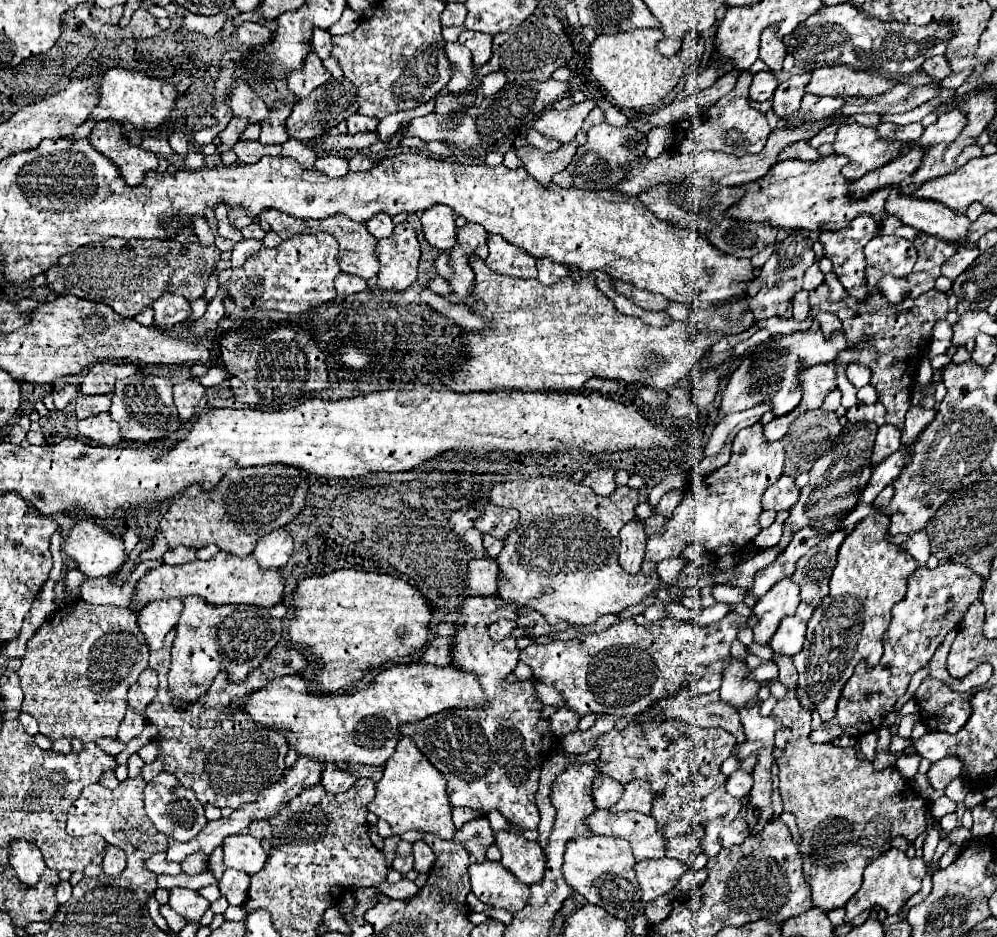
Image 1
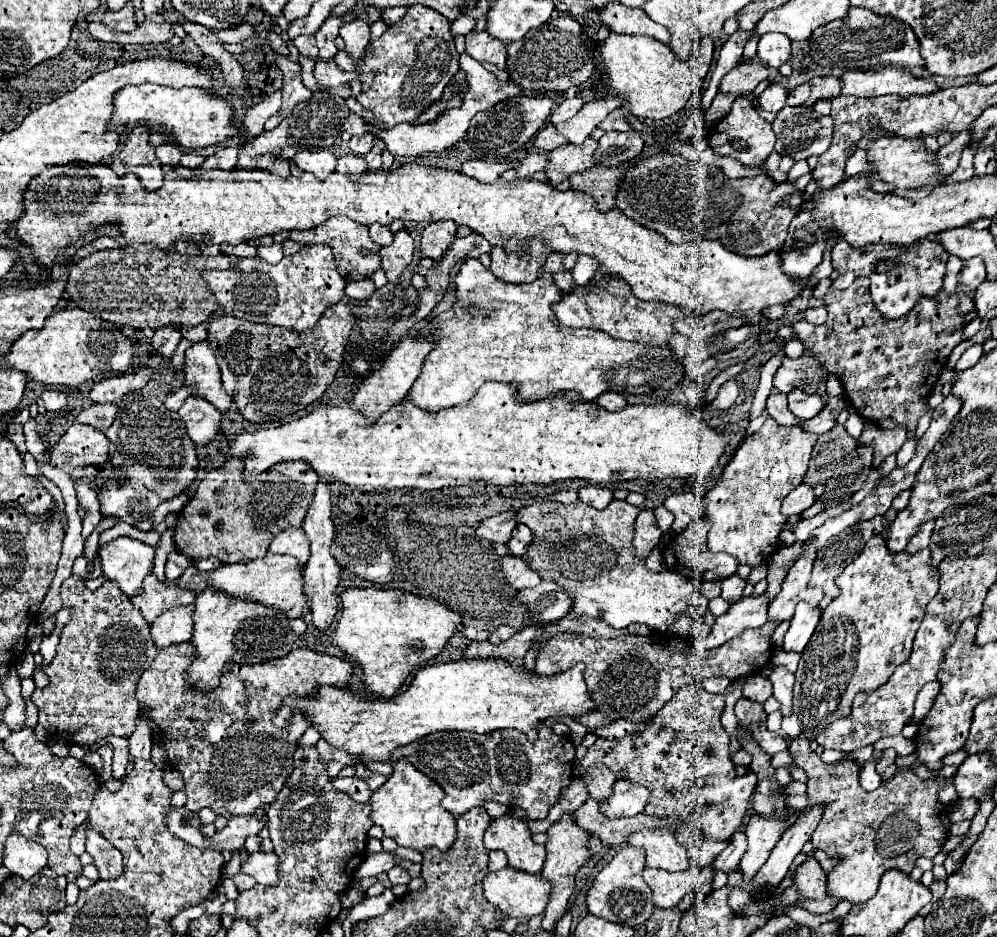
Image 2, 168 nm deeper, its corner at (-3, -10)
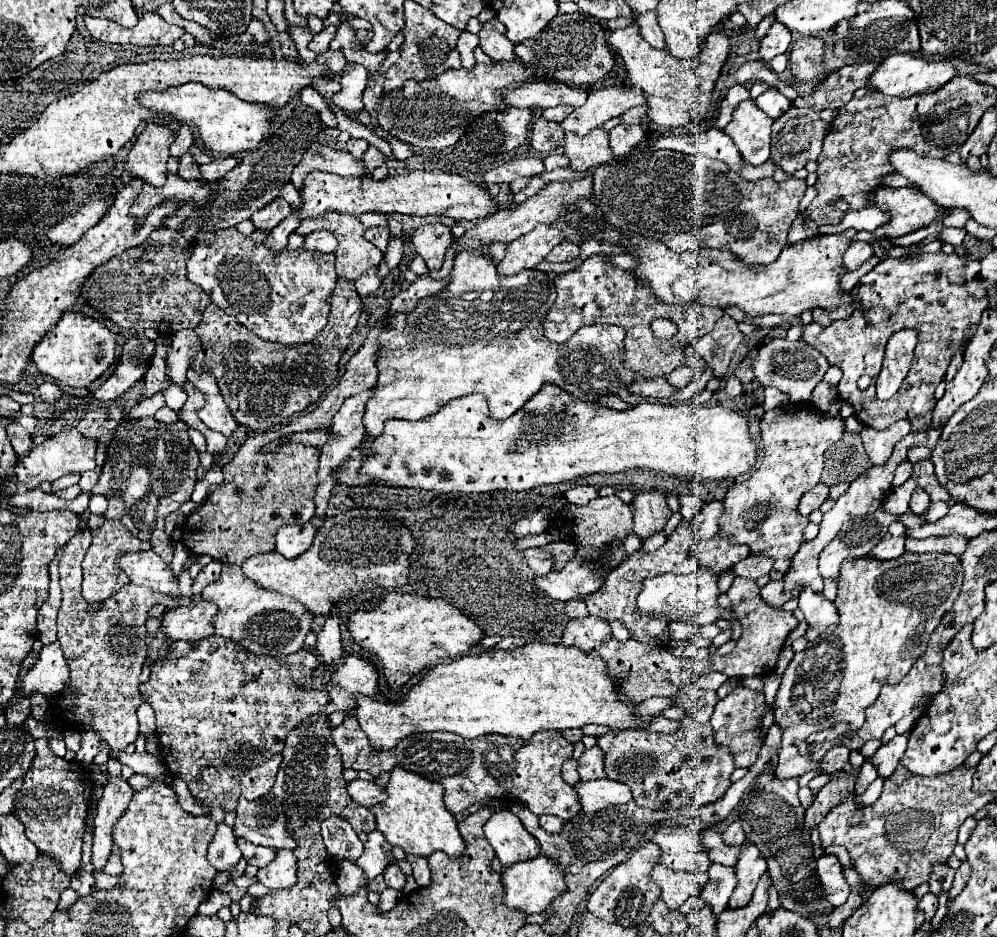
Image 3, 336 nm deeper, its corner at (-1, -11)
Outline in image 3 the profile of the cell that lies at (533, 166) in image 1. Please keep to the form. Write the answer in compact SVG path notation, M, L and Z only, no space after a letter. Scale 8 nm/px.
M603 127L589 131L585 137L579 137L577 133L565 133L563 149L565 155L571 159L569 167L583 173L613 159L613 151L609 147L609 133Z

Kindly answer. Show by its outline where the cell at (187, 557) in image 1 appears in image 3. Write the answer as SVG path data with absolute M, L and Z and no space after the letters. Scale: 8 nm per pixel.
M155 419L121 421L109 443L101 477L93 487L93 493L99 493L109 501L107 517L119 519L133 537L149 541L153 551L159 553L165 563L171 563L173 557L171 537L165 533L165 517L191 499L197 483L195 473L199 467L199 453L189 441L187 429L189 427L183 421L173 425Z

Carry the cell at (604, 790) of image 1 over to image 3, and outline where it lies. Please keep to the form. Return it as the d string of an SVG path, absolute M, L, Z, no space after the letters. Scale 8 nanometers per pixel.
M591 747L591 749L585 749L583 755L577 759L579 767L579 777L583 781L589 781L589 779L595 779L595 777L605 777L605 771L603 771L603 753L599 747Z

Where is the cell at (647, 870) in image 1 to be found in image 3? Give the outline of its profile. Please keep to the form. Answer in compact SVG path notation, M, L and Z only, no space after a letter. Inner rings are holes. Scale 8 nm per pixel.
M665 865L653 867L653 881L661 887L661 899L671 907L679 909L689 897L701 893L707 885L707 873L689 873L689 871L673 871ZM699 881L699 885L697 885Z

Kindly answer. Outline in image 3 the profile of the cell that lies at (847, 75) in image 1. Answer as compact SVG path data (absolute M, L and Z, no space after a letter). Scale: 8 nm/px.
M891 55L883 61L883 65L871 75L869 87L877 89L883 95L895 95L895 97L913 97L925 91L937 91L941 89L951 77L955 77L955 67L949 59L927 59L923 55Z

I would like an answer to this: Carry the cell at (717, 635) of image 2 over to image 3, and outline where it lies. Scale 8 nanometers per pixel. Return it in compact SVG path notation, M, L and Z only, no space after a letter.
M773 581L767 583L763 589L761 589L761 595L763 595L763 599L767 601L767 603L771 603L771 605L775 605L775 607L781 607L786 601L791 598L798 597L801 592L801 587L798 586L792 593L784 594L784 581Z

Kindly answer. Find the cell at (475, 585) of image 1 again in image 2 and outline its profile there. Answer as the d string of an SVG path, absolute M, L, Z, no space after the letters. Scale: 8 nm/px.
M505 556L503 558L503 576L513 590L523 590L523 588L533 588L541 582L537 572L527 568L527 564L517 558L517 556Z

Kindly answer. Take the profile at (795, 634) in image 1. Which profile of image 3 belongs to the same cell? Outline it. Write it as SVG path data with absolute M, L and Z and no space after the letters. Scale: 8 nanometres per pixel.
M803 589L799 595L799 609L805 615L805 621L809 625L805 637L809 641L821 637L821 633L825 633L825 629L837 625L839 621L839 613L833 605L833 601L827 601L823 595L813 593L813 589Z

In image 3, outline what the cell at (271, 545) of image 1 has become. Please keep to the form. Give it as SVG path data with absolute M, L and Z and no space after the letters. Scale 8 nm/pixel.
M309 521L305 525L287 525L277 533L277 549L283 557L295 559L305 553L315 537L315 525Z

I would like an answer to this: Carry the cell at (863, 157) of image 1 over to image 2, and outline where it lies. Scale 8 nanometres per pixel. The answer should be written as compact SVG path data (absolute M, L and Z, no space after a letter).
M877 138L871 140L867 146L867 162L875 168L879 182L873 182L871 186L877 192L887 192L895 190L899 196L909 196L909 198L921 198L925 196L933 186L945 182L945 178L937 180L935 176L935 152L927 152L925 146L919 140L909 140L909 138Z

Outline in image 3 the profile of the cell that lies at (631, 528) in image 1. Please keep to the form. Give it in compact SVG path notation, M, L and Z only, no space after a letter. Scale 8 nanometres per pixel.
M635 491L635 497L629 505L633 513L633 531L647 539L651 533L661 531L671 517L667 507L667 495L661 491Z

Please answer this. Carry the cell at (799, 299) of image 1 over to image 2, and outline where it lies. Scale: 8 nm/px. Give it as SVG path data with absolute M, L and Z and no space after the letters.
M809 298L809 306L805 310L805 320L811 322L811 324L823 324L825 322L825 316L827 316L827 310L825 310L823 300Z

